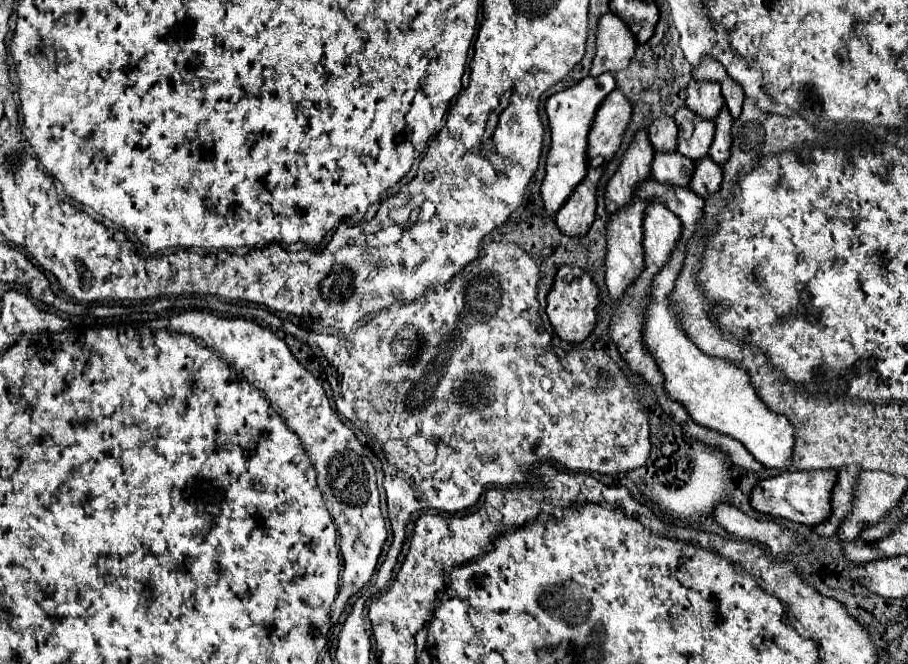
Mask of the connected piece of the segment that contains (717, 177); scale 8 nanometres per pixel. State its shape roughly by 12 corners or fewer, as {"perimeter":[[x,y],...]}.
{"perimeter":[[698,160],[690,188],[706,200],[720,190],[722,168]]}

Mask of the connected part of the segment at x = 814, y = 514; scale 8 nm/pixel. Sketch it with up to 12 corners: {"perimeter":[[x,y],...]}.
{"perimeter":[[836,470],[782,472],[750,496],[760,514],[816,526]]}

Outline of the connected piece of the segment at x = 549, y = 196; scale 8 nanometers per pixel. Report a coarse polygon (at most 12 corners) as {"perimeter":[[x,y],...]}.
{"perimeter":[[612,74],[546,102],[552,146],[542,200],[556,214],[588,172],[588,132]]}

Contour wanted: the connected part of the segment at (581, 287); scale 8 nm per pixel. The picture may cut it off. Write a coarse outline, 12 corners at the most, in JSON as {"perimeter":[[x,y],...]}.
{"perimeter":[[560,266],[546,314],[566,342],[596,328],[598,284]]}

